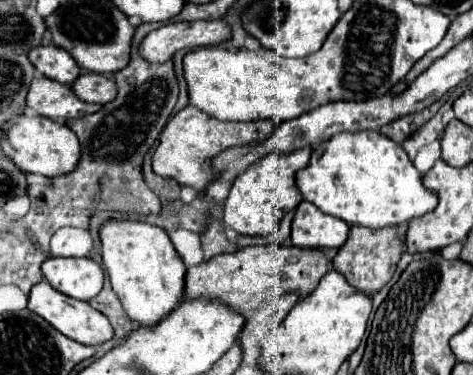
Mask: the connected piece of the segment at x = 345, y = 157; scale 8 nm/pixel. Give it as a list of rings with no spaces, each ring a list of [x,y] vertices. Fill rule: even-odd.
[[[357,131],[357,133],[337,133],[333,139],[321,145],[319,157],[313,157],[307,169],[295,173],[297,189],[305,201],[317,205],[323,213],[339,217],[349,225],[363,225],[369,229],[381,229],[391,225],[401,225],[413,217],[429,213],[437,205],[437,197],[427,191],[421,183],[421,173],[413,167],[411,159],[403,147],[379,131]]]

